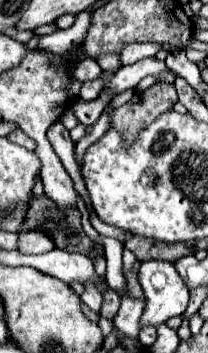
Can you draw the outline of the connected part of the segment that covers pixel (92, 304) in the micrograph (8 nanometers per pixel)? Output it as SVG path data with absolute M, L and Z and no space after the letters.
M89 284L89 288L85 288L85 292L83 292L83 302L85 302L95 314L99 314L99 308L101 308L101 304L103 304L103 296L97 292L97 288L93 288L93 284Z

